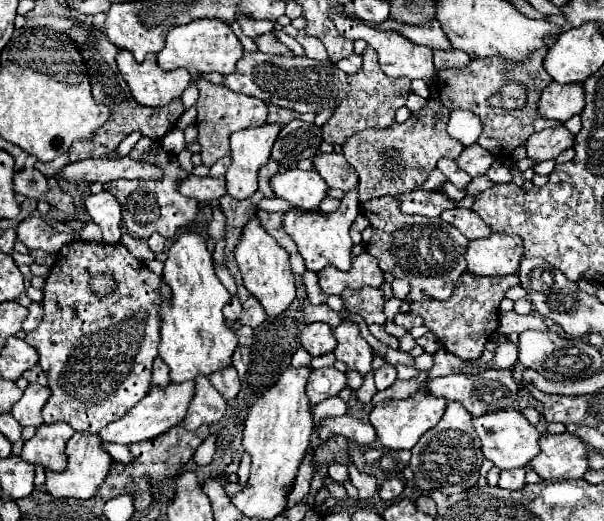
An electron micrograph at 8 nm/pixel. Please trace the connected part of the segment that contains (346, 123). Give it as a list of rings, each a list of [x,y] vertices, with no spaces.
[[[365,48],[363,66],[355,76],[349,76],[349,94],[345,102],[341,102],[333,116],[323,124],[323,140],[329,144],[343,146],[351,136],[363,132],[365,128],[387,128],[395,122],[395,112],[405,106],[407,96],[411,92],[409,78],[391,78],[383,74],[377,62],[377,54],[373,48]]]

